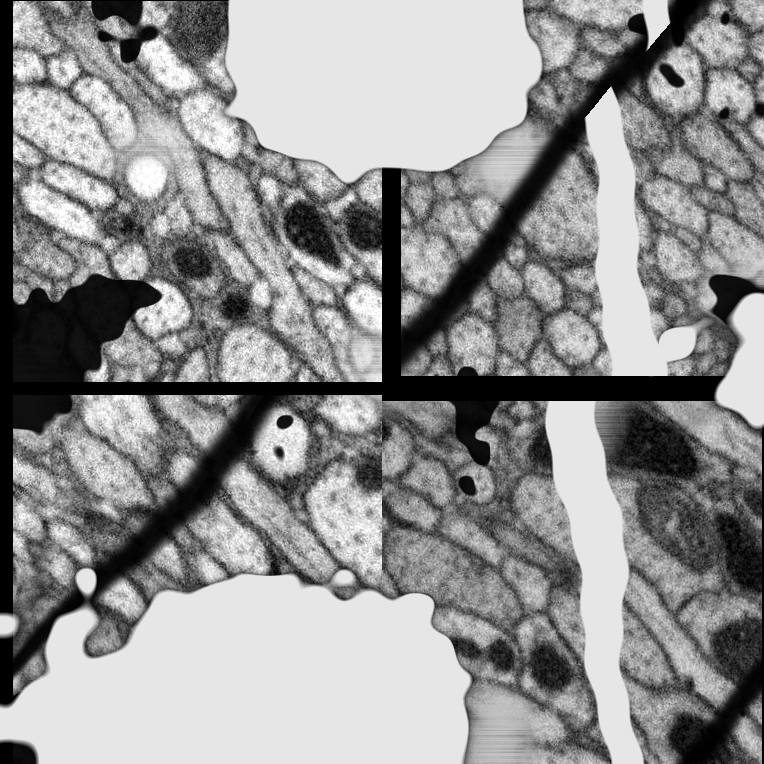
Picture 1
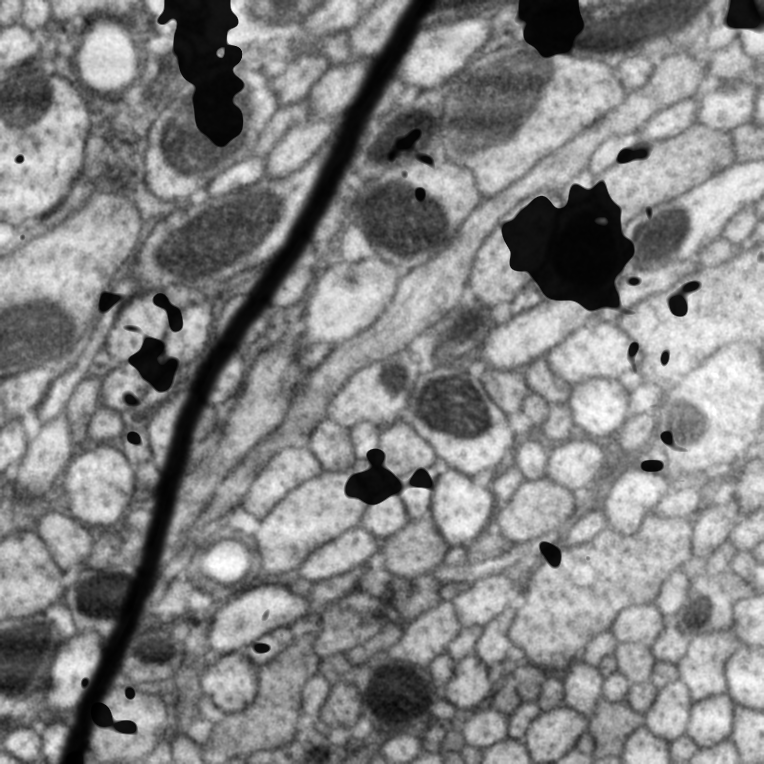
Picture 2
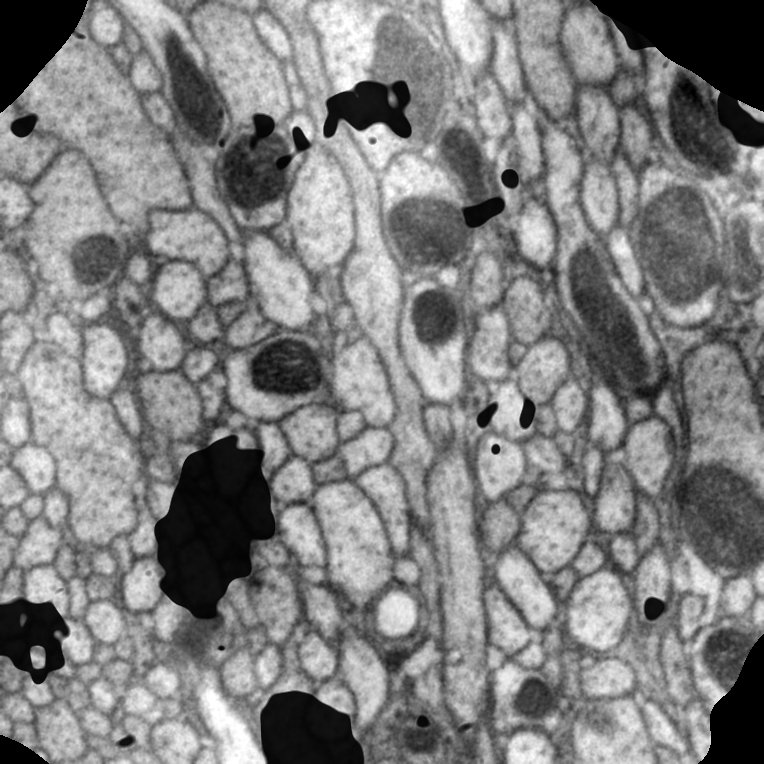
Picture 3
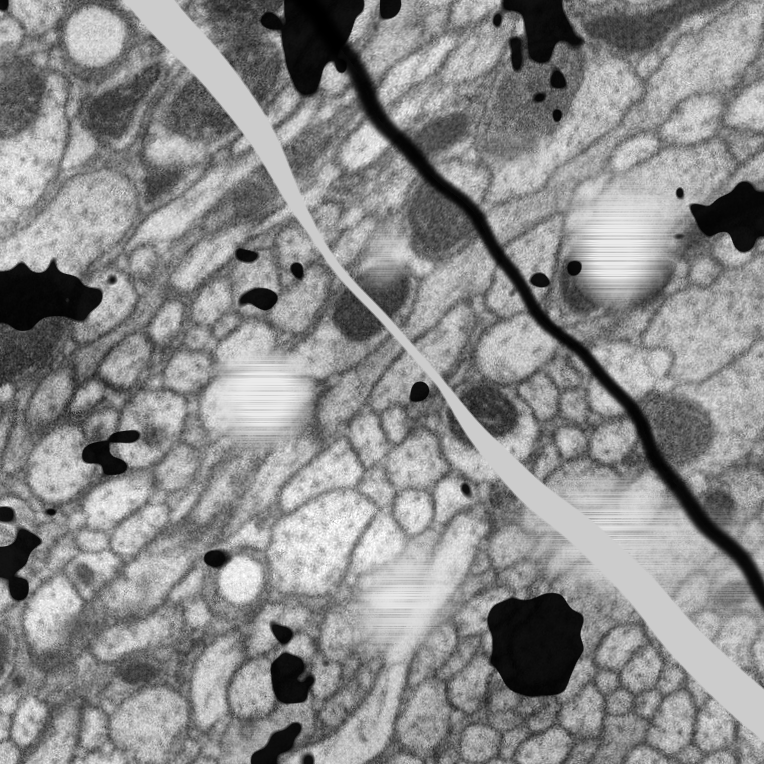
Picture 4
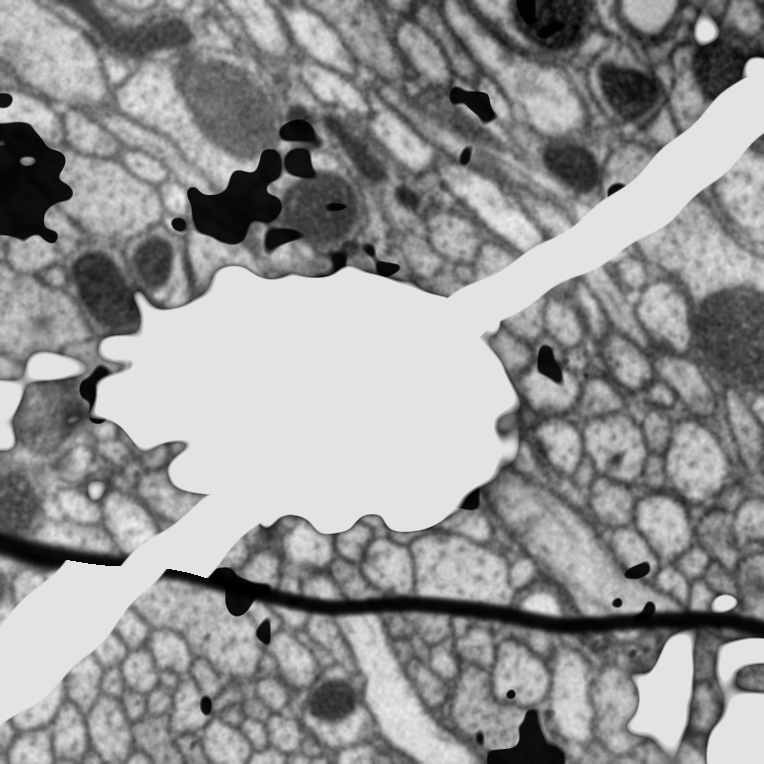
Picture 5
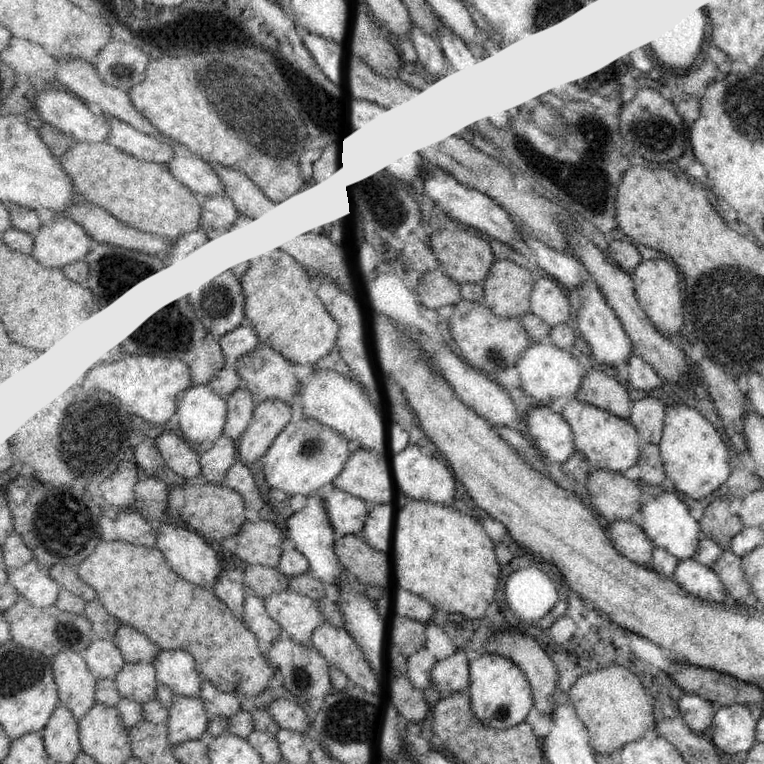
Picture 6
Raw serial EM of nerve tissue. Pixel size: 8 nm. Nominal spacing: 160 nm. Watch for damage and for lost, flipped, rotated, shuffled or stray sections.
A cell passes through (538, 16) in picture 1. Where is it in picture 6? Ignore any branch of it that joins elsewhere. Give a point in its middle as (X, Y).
(202, 416)

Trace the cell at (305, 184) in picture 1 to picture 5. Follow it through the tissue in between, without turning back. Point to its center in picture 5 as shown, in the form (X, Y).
(757, 519)

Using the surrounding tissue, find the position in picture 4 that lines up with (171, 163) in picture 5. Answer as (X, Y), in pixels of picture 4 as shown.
(583, 167)

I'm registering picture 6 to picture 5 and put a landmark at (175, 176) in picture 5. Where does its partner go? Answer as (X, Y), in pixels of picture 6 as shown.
(200, 172)

